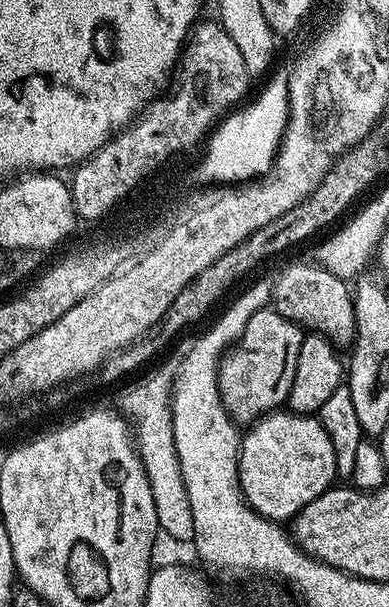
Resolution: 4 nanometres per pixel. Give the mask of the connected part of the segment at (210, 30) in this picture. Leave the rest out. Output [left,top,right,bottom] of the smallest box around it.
[176,20,252,111]

